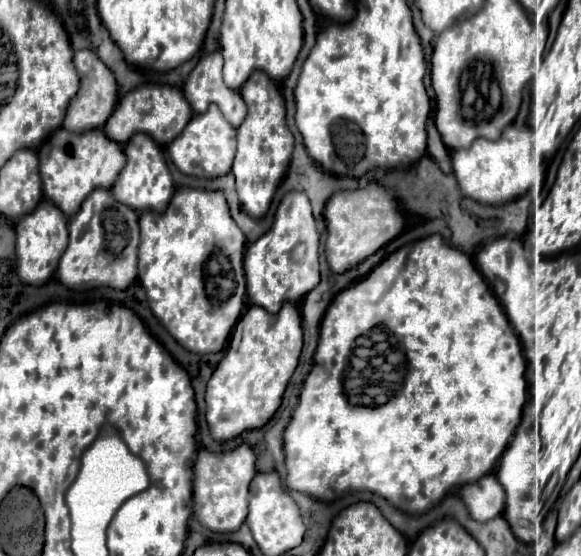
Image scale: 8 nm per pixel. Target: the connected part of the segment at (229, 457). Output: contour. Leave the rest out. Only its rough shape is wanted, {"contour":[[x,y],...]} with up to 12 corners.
{"contour":[[248,442],[200,448],[194,462],[194,516],[234,532],[248,516],[256,454]]}

